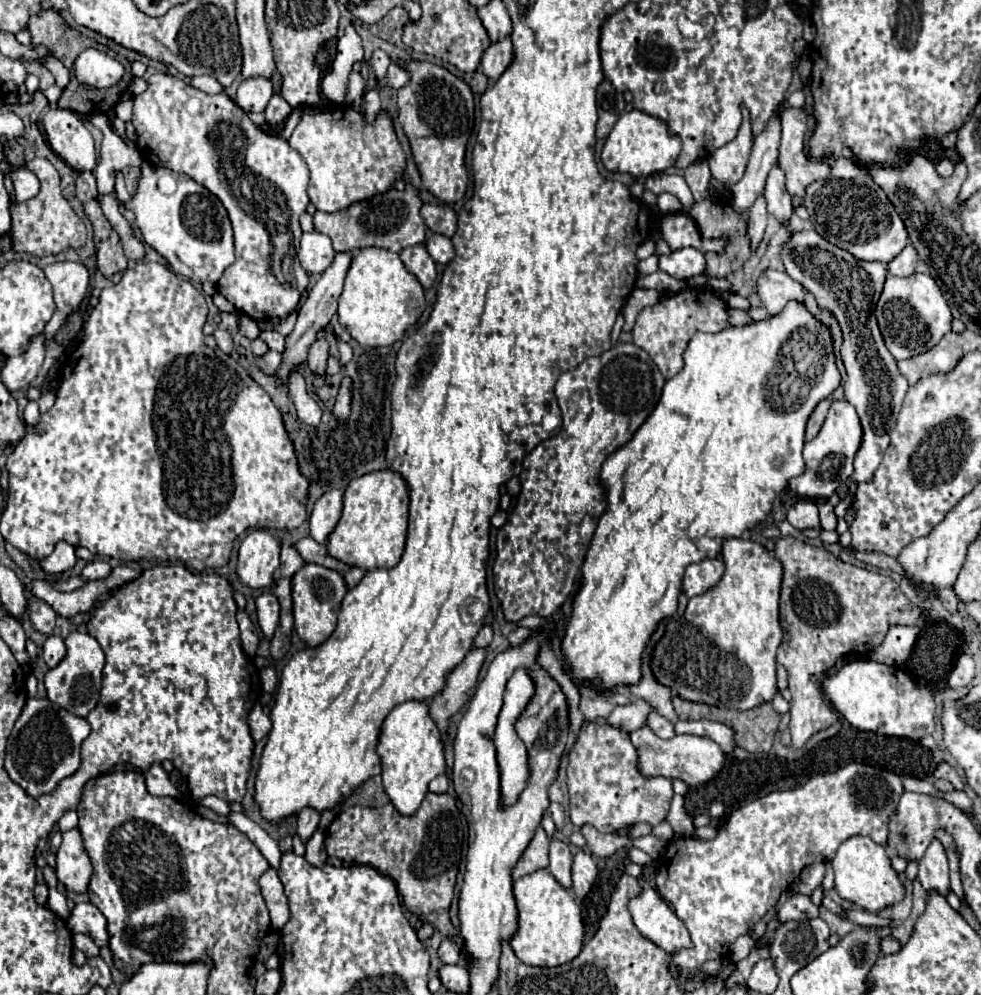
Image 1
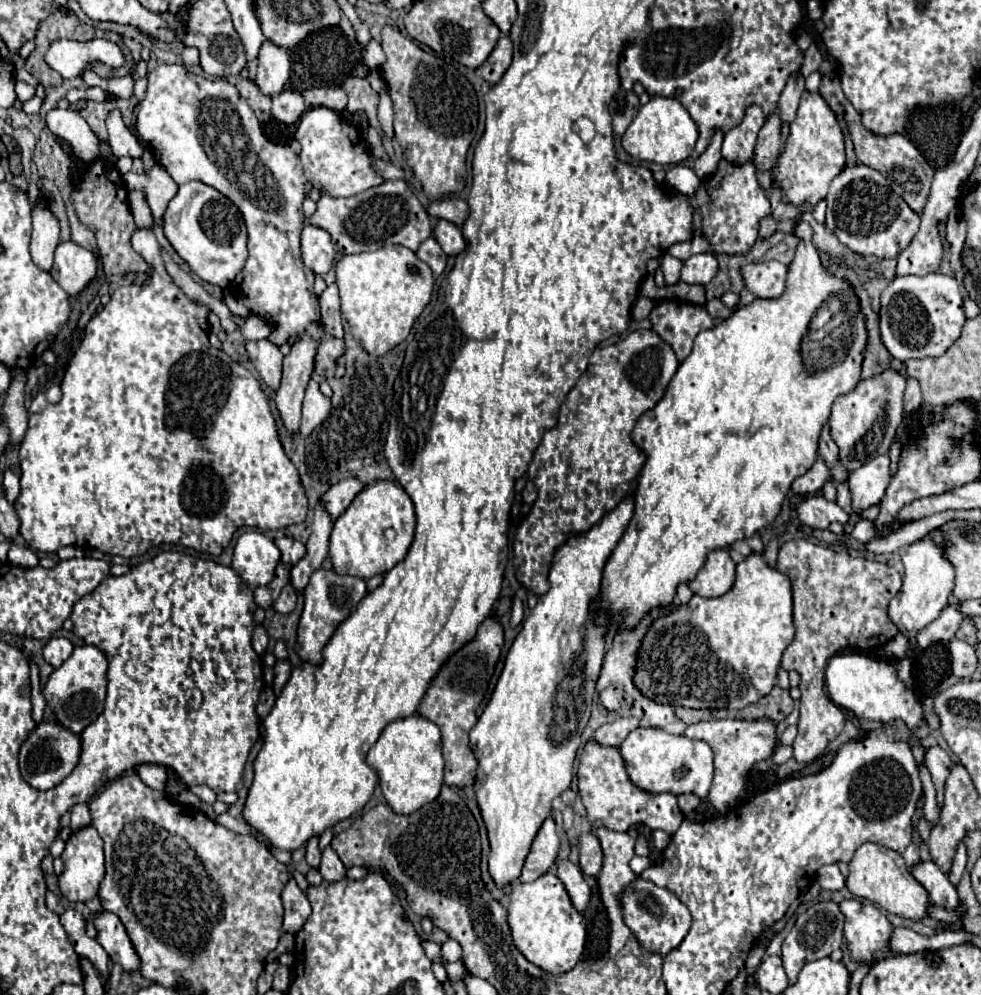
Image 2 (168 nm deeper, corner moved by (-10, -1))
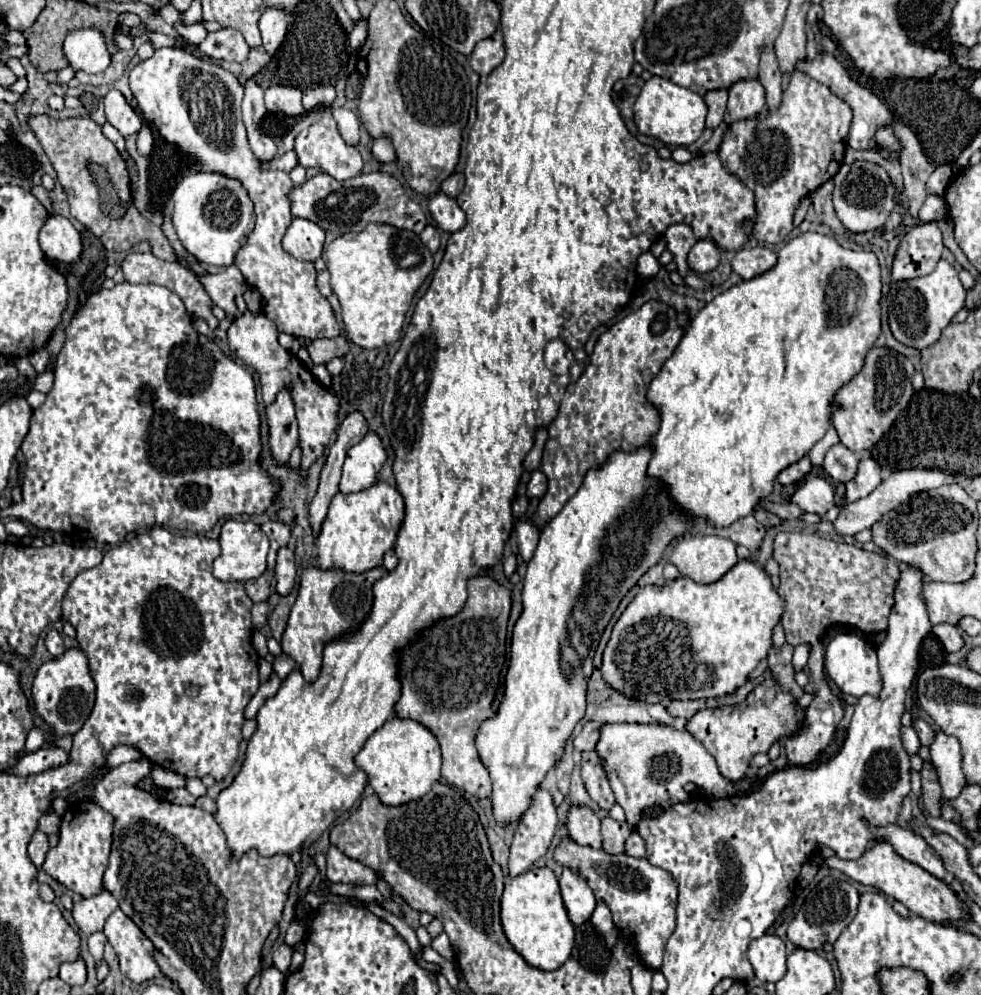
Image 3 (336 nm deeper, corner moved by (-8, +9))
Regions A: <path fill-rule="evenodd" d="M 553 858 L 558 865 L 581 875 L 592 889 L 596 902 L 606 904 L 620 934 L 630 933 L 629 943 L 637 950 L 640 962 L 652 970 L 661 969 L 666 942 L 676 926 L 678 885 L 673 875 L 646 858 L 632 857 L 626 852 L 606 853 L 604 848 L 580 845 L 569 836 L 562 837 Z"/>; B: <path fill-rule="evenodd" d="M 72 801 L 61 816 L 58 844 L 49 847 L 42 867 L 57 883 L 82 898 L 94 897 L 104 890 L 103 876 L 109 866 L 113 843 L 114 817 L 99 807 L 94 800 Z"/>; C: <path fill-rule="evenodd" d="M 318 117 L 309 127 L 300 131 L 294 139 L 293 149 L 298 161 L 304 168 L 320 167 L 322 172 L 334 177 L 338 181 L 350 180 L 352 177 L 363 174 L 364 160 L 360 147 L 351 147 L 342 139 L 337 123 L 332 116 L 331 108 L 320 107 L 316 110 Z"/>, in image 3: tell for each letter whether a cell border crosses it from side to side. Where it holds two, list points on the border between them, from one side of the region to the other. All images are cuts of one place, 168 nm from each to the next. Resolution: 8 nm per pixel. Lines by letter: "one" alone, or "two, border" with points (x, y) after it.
A: one
B: one
C: one

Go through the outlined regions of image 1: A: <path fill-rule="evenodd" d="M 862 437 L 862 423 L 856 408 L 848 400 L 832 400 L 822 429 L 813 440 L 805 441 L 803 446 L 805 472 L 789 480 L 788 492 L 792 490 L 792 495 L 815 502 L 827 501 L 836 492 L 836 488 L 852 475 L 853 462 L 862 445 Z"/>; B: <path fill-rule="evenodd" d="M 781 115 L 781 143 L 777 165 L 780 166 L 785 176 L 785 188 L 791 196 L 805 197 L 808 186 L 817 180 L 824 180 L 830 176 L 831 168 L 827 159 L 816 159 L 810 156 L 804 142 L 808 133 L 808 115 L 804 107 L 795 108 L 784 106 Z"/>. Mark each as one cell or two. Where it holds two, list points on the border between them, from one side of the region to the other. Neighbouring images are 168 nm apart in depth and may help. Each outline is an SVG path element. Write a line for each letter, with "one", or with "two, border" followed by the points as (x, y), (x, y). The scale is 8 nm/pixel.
A: one
B: one

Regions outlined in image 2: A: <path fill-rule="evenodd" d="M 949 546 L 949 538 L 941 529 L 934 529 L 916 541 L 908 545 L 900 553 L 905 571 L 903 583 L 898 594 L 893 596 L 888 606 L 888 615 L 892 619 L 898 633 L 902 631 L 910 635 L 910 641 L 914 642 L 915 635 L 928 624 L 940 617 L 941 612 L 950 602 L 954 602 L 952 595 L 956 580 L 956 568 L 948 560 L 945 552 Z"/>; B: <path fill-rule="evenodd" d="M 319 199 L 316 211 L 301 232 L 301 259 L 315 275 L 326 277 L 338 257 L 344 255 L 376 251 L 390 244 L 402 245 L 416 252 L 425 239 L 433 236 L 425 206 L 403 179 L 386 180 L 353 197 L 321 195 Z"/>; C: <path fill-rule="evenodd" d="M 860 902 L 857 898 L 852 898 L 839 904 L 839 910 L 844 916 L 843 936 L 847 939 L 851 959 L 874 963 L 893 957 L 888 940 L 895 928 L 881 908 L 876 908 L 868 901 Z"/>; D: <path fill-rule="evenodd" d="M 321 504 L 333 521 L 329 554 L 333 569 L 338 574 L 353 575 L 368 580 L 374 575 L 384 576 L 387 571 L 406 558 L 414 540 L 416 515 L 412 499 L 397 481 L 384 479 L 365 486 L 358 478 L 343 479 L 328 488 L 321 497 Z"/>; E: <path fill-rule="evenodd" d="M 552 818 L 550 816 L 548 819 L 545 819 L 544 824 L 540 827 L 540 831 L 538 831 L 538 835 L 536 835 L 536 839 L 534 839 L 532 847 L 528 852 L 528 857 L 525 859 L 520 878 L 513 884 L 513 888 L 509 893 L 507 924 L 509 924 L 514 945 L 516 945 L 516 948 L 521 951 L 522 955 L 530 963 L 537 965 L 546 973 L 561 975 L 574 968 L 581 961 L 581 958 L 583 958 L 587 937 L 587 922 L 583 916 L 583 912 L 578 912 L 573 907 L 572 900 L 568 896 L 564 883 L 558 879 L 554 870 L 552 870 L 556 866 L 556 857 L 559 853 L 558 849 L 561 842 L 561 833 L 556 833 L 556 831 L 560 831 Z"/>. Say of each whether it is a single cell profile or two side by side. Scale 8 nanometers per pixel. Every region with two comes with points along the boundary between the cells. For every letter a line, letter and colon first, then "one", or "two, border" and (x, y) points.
A: one
B: two, border (306, 222), (323, 228), (331, 236), (331, 241), (336, 248), (338, 256)
C: one
D: two, border (365, 486), (349, 504), (333, 522)
E: two, border (552, 870), (545, 872), (534, 880), (518, 881)

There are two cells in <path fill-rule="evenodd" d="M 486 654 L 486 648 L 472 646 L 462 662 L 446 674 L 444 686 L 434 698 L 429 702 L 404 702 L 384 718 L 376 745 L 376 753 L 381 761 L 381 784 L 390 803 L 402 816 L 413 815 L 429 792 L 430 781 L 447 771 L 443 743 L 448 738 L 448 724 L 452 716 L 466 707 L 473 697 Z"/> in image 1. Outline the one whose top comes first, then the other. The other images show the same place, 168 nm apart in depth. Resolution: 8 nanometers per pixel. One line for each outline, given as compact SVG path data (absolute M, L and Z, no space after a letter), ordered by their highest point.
M472 646L462 662L446 674L442 690L427 703L429 714L440 730L443 743L448 738L448 724L452 716L466 707L479 685L479 672L486 654L486 648Z
M412 700L394 707L384 718L376 745L381 761L381 784L402 816L413 815L429 792L430 781L447 771L440 730L429 714L427 703Z

